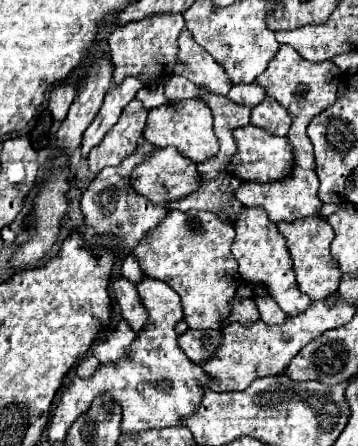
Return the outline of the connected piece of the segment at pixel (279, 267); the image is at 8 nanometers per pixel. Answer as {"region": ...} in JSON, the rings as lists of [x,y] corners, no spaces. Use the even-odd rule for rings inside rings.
{"region":[[[244,208],[236,218],[236,238],[232,242],[232,254],[240,264],[240,276],[246,282],[264,282],[270,296],[286,312],[286,316],[298,316],[308,310],[312,300],[296,288],[296,278],[292,276],[292,258],[286,248],[284,236],[278,232],[276,224],[260,212],[260,208]]]}

